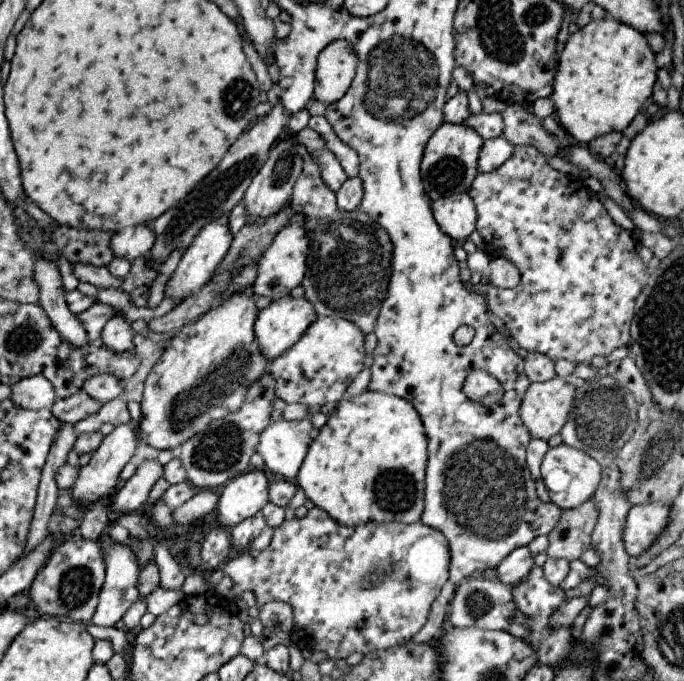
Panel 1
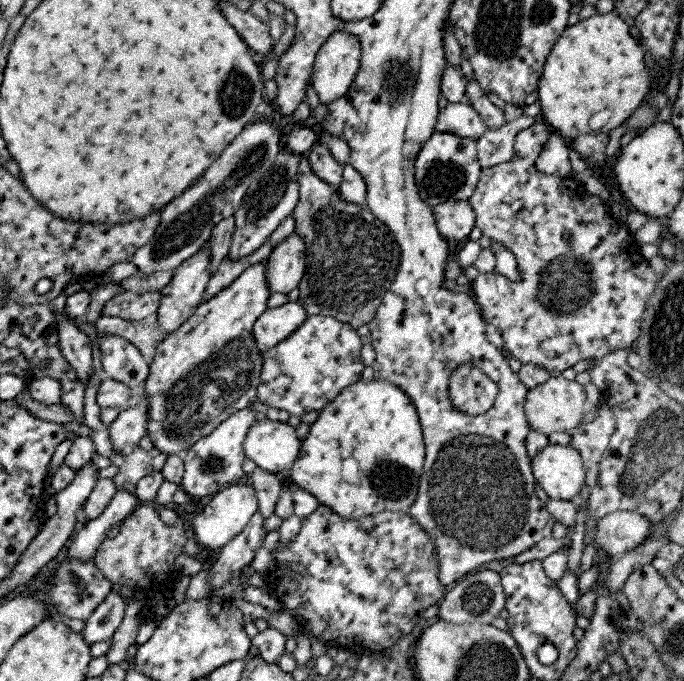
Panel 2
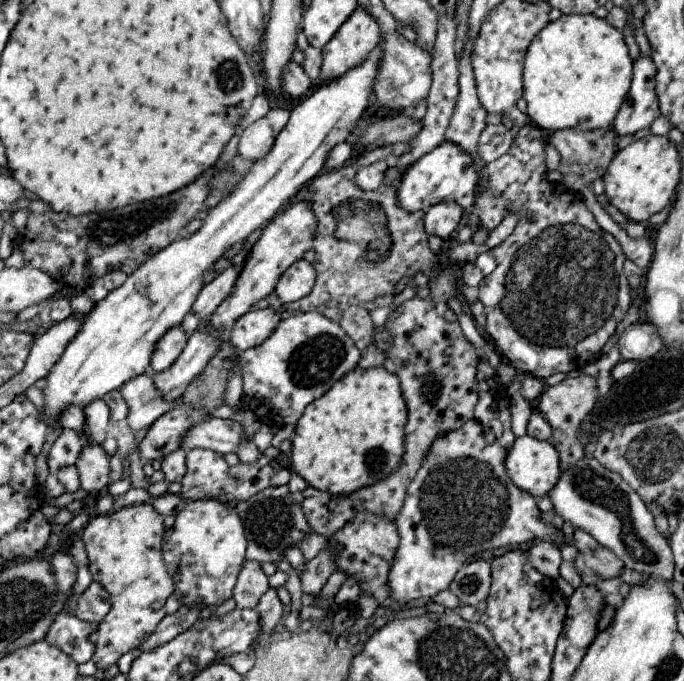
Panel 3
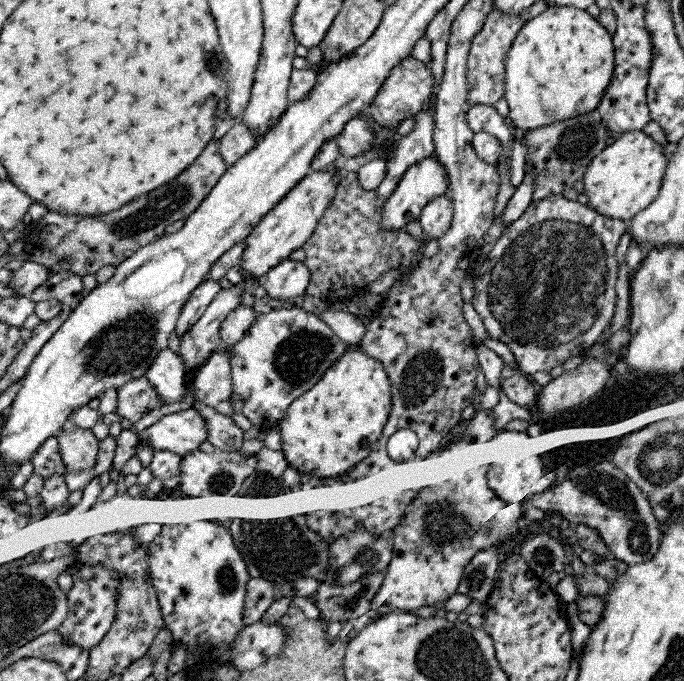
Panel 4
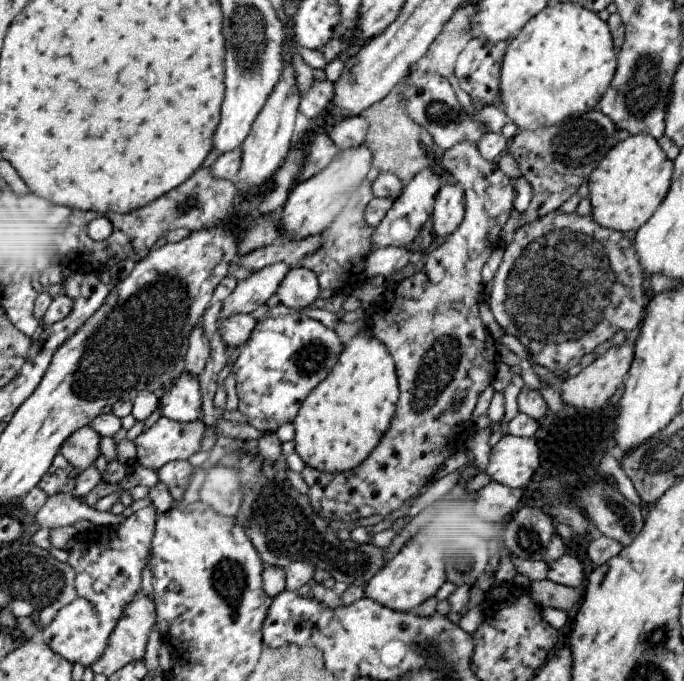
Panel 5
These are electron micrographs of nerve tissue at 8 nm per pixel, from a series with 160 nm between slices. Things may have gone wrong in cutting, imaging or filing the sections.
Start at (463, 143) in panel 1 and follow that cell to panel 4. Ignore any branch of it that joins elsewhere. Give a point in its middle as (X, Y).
(422, 182)

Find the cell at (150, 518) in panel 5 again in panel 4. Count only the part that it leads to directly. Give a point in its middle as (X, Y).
(91, 601)

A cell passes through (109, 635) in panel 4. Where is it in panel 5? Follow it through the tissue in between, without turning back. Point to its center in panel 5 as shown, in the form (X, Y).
(128, 643)

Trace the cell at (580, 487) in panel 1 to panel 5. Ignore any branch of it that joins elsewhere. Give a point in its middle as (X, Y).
(513, 461)

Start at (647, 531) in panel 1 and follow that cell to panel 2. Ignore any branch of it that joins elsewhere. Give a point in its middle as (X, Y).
(615, 534)

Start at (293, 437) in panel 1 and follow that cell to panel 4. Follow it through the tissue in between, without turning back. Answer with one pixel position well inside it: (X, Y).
(183, 432)

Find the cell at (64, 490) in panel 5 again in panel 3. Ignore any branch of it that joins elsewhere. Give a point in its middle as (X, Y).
(65, 449)

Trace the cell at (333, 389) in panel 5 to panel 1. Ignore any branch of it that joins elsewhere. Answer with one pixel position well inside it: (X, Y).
(368, 464)

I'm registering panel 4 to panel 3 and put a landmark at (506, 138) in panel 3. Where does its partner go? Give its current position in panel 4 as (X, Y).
(498, 137)

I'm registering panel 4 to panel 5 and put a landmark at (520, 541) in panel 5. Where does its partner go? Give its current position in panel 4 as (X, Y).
(529, 544)

